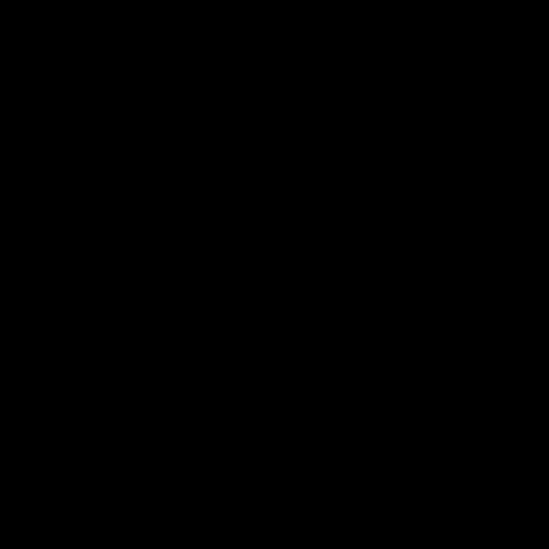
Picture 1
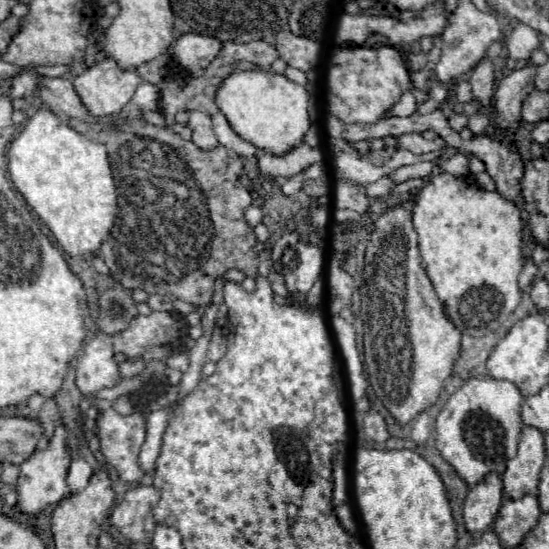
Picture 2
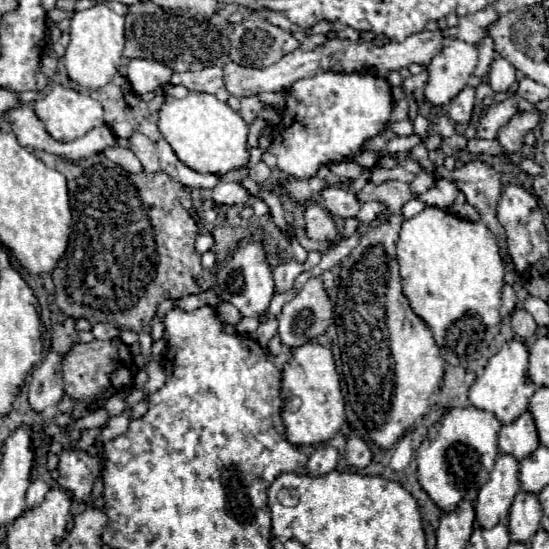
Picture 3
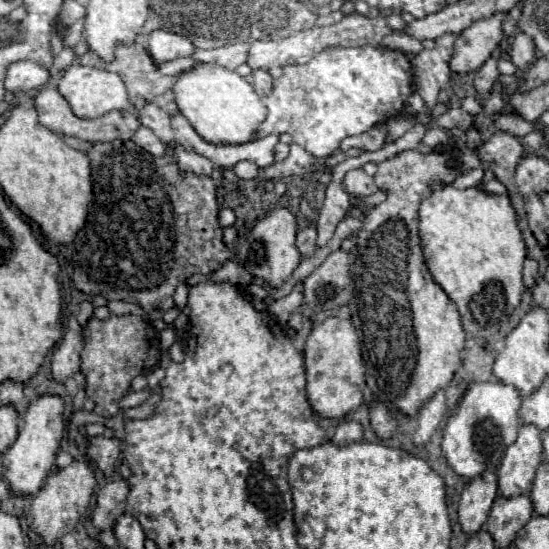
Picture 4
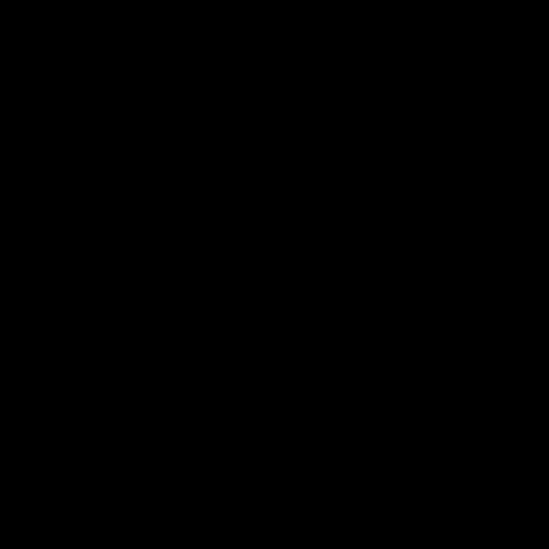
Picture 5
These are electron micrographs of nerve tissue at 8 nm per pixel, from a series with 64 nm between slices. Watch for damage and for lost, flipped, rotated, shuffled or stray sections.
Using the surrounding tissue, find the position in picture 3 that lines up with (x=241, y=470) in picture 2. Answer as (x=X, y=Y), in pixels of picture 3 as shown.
(x=182, y=500)

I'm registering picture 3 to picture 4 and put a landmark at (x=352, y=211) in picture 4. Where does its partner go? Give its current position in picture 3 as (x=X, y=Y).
(x=332, y=234)

